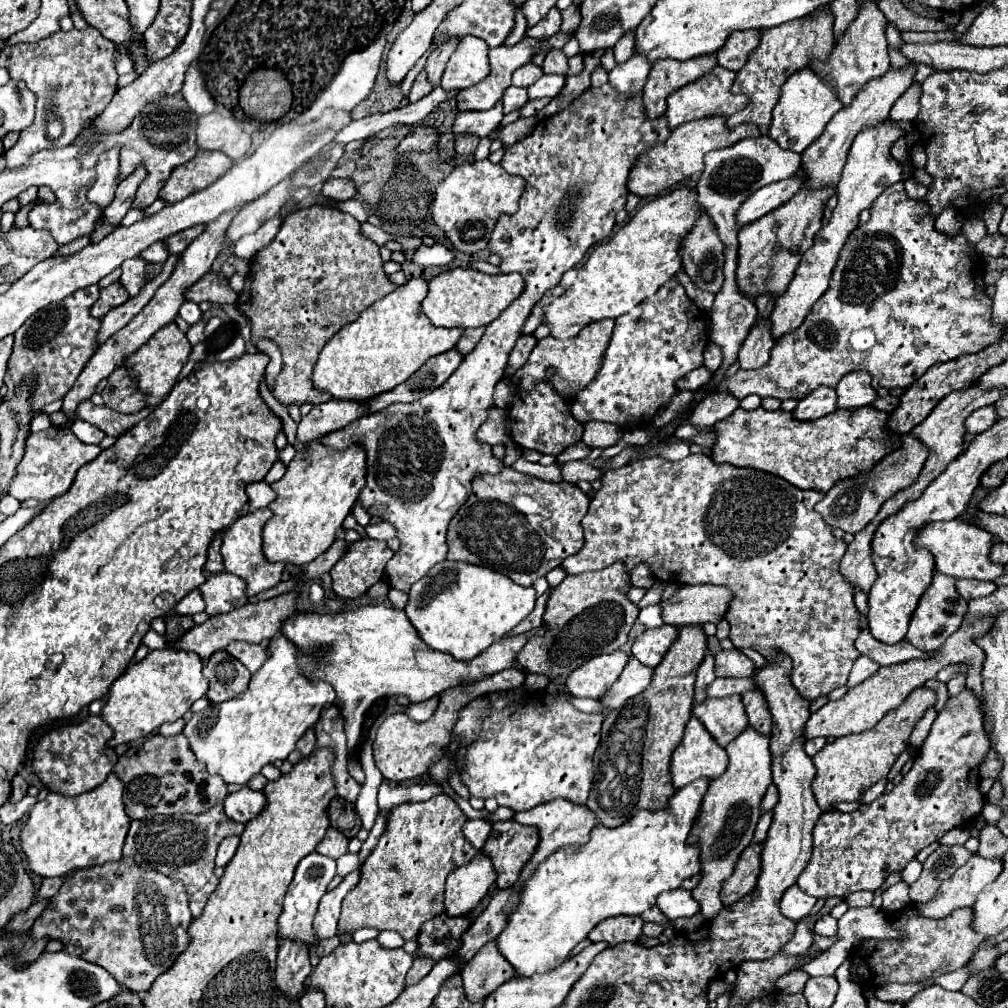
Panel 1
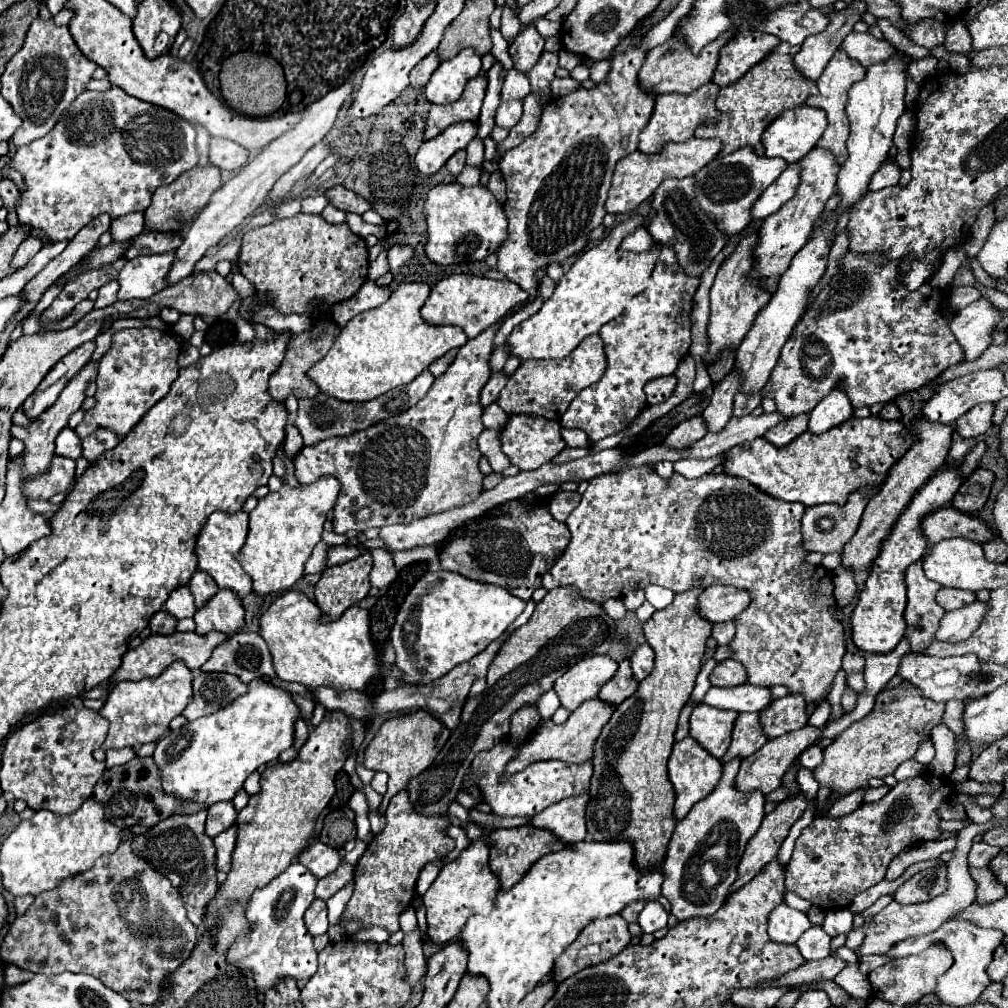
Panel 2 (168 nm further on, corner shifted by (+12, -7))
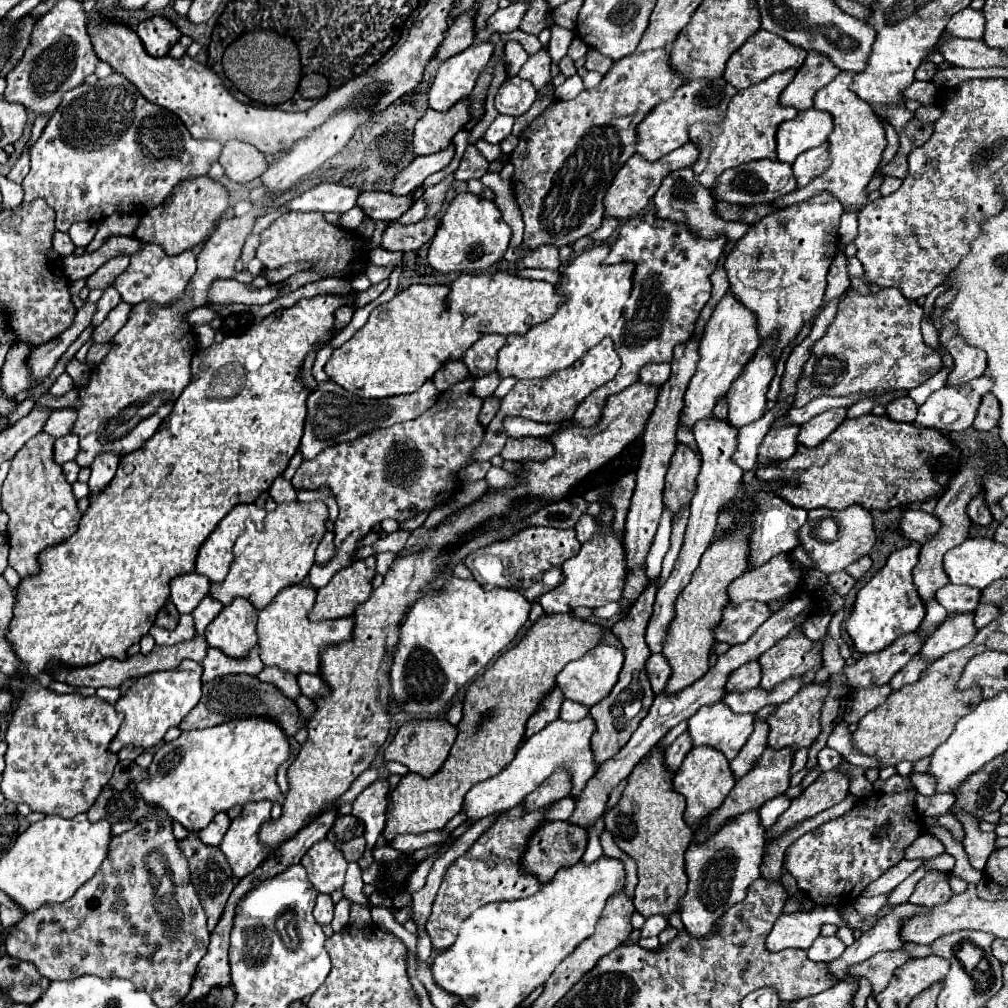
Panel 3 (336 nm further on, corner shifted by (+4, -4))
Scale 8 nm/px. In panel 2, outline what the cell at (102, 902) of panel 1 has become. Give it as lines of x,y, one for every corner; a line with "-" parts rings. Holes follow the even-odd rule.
129,837
115,853
97,859
93,869
65,879
61,887
35,897
27,913
17,917
5,935
1,943
1,959
31,973
87,973
135,1005
153,1005
159,1001
169,973
179,969
195,949
197,935
197,927
187,919
179,889
159,875
143,857
133,853

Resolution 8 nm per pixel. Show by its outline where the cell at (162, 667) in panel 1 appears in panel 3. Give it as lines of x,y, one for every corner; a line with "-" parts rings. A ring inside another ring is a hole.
183,660
175,670
153,672
145,678
137,678
131,688
117,700
115,710
123,712
123,724
117,736
111,740
109,750
119,752
123,746
141,746
151,748
163,742
163,736
169,728
179,726
181,720
195,708
201,698
201,664
193,660

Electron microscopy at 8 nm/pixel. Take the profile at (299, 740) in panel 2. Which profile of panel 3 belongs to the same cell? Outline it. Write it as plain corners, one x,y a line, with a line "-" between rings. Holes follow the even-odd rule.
229,674
229,676
221,676
221,678
215,678
215,680
203,684
201,700
185,716
185,720
179,724
179,728
181,730
209,728
215,724
223,724
223,722
229,722
235,718
249,718
249,716
269,716
273,720
279,720
281,728
289,736
295,736
307,722
299,714
297,704
293,700
289,700
287,696
283,696
283,692
279,692
279,688
275,688
273,684
261,682
261,680
257,680
257,676
249,676
249,674

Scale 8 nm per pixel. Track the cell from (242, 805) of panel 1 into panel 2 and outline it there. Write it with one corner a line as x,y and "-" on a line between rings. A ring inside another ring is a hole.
215,803
207,809
207,825
205,825
205,833
213,839
215,835
219,835
221,831
225,831
227,827
231,827
237,819
237,811
233,809
231,803

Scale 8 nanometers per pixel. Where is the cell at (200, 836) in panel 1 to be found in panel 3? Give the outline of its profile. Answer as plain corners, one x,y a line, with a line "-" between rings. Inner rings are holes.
191,830
187,834
187,838
177,840
177,846
179,846
179,850
183,852
183,856
189,862
191,882
193,882
195,890
199,890
199,900
201,900
201,904
205,908
205,914
207,914
207,928
213,930
215,924
219,922
219,918
223,914
223,908
227,904
227,898
229,898
229,894
233,890
233,872
231,872
231,866
229,866
225,854
217,846
203,844
201,838
199,838
199,832
195,832
195,830

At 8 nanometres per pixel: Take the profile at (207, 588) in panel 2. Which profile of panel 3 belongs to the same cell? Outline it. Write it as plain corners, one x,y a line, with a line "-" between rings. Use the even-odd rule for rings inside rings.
209,594
199,602
199,606
193,610
193,618
195,618
195,628
197,628
197,634
203,634
205,626
221,612
223,604
215,598
211,598

